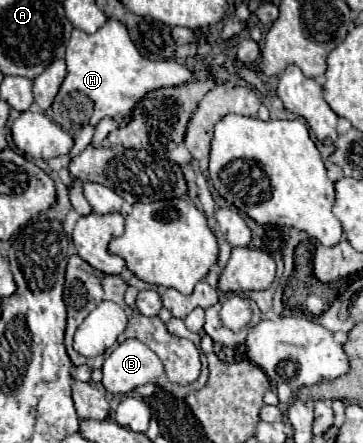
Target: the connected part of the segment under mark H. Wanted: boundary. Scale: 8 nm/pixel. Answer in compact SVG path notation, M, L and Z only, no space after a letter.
M108 19L92 35L74 29L66 46L66 67L66 79L50 107L52 119L64 131L96 125L104 117L114 117L126 123L130 119L128 113L148 91L180 85L192 79L192 73L174 59L162 63L144 59L134 47L126 27L116 19Z

